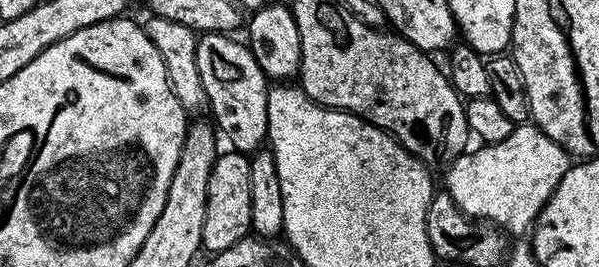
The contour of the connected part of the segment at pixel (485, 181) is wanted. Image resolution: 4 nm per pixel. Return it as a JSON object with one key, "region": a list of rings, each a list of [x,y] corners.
{"region":[[[529,121],[516,124],[514,131],[501,142],[478,147],[475,151],[471,149],[458,154],[448,164],[446,194],[467,216],[506,232],[526,234],[551,198],[557,183],[571,168],[572,156]]]}

